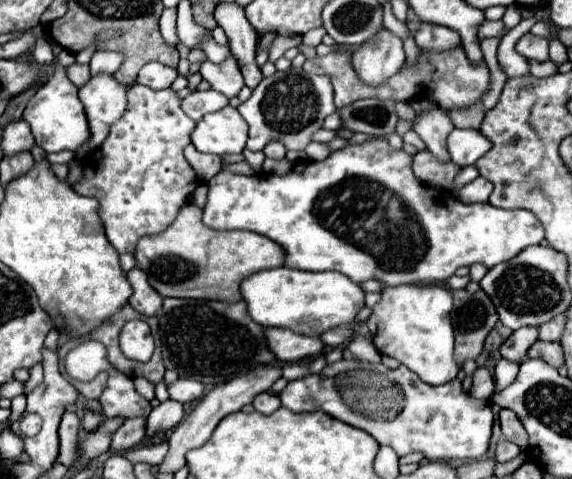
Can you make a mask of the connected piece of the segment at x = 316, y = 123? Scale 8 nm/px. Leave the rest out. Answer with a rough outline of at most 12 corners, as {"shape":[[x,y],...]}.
{"shape":[[325,75],[265,77],[239,105],[247,149],[303,151],[335,111]]}

